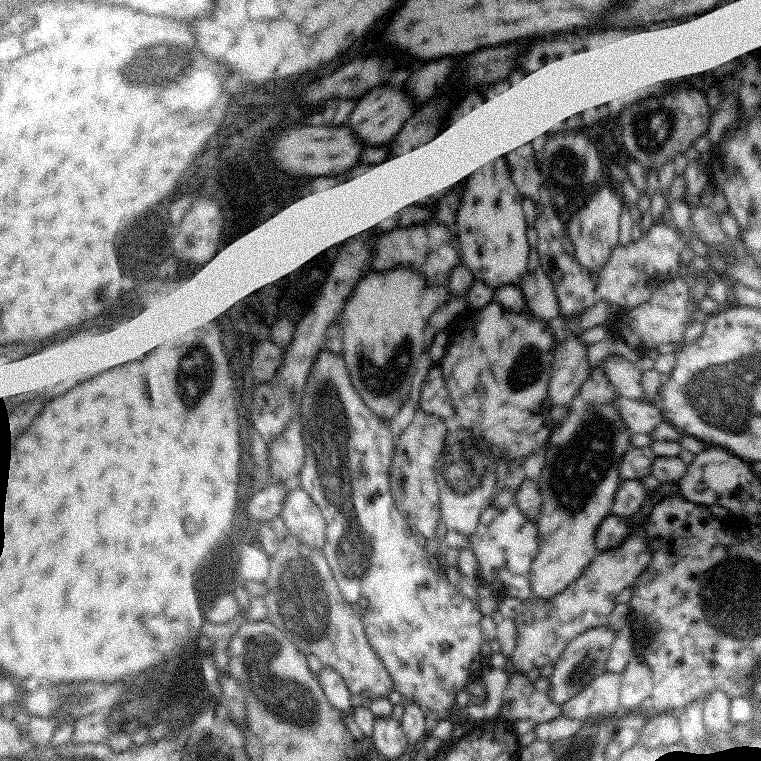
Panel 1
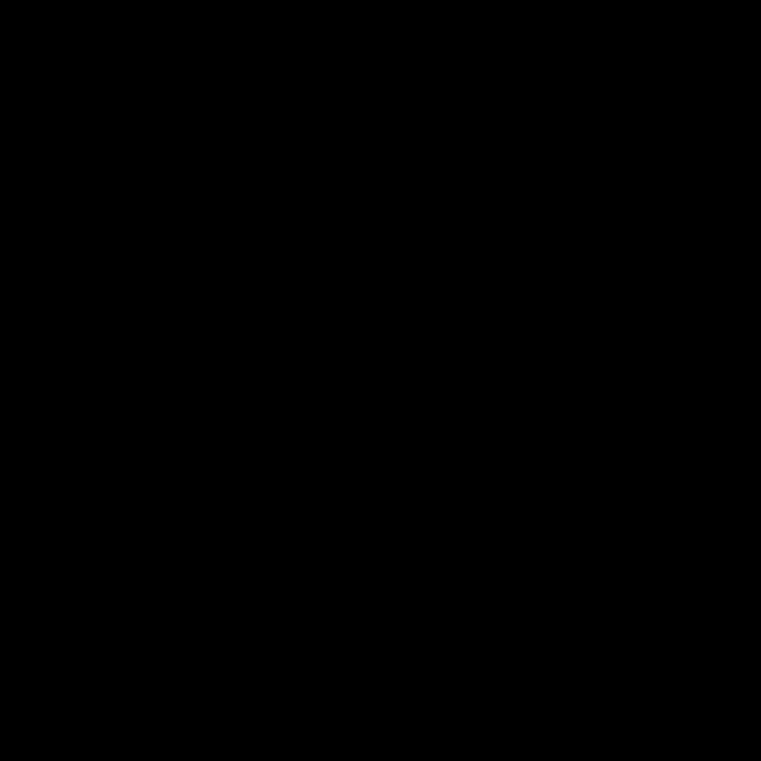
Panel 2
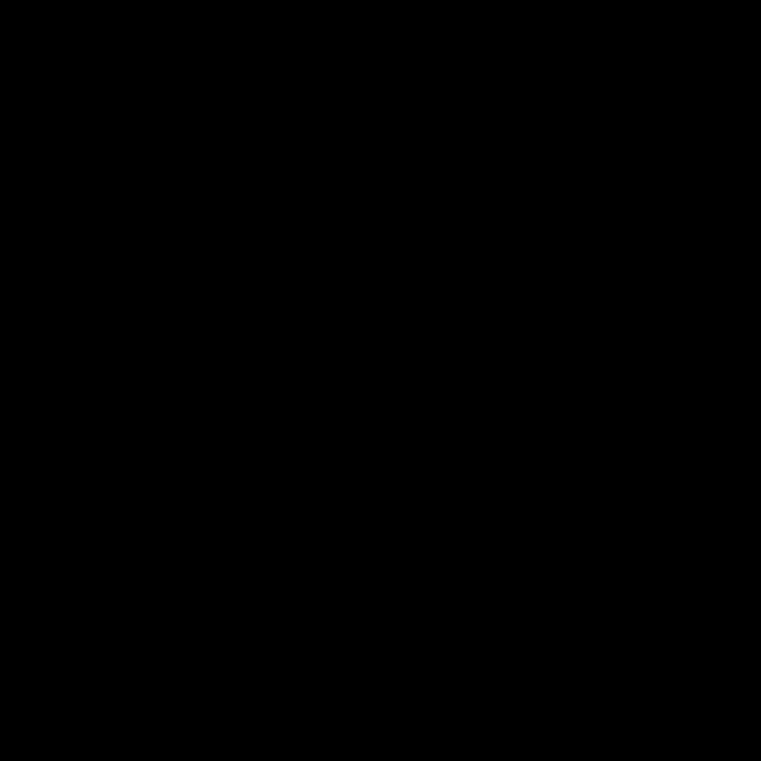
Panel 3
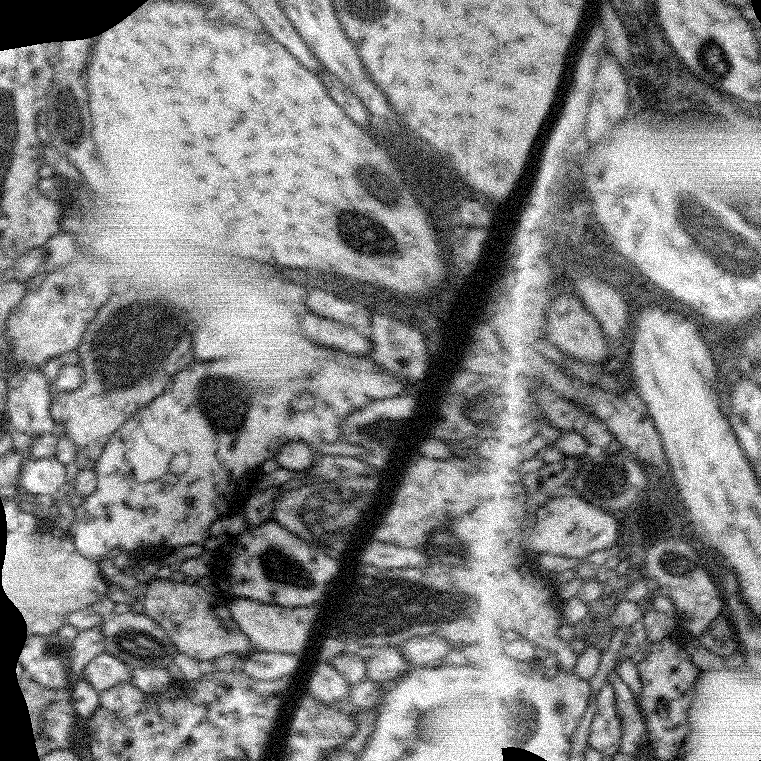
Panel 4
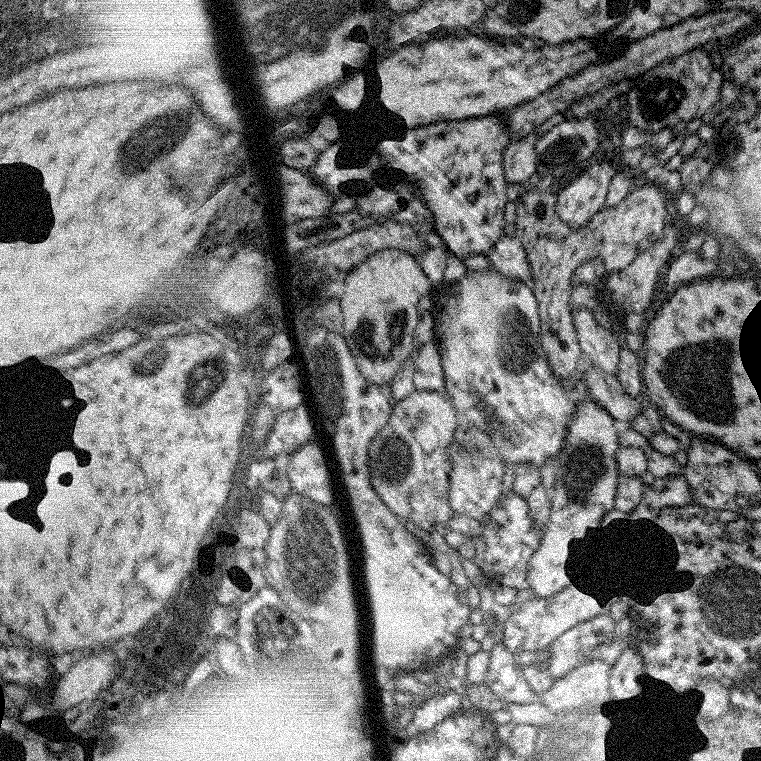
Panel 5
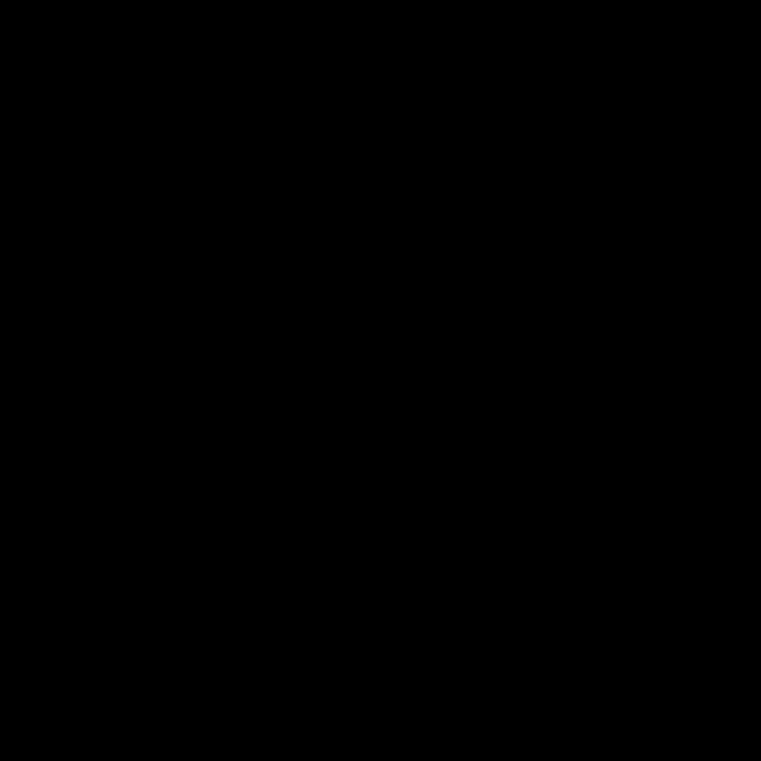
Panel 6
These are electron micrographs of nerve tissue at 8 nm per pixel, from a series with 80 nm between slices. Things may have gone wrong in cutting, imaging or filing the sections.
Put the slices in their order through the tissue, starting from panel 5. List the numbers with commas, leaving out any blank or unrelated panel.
5, 1, 4

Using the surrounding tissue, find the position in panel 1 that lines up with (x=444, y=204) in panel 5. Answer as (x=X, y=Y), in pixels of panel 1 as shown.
(x=464, y=211)

